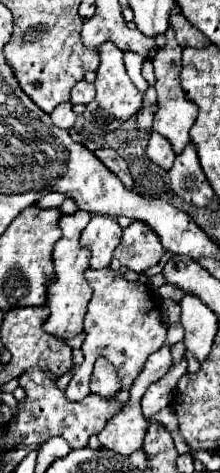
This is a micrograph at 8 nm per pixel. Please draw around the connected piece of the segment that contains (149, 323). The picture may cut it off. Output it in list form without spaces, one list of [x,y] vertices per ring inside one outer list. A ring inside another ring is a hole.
[[[111,268],[103,270],[87,270],[87,282],[93,288],[93,300],[89,302],[89,310],[85,316],[85,342],[81,346],[85,360],[81,366],[73,368],[71,382],[65,390],[67,398],[77,402],[87,396],[89,380],[93,374],[95,360],[99,356],[107,358],[119,372],[119,380],[123,382],[123,390],[131,390],[135,378],[141,374],[149,354],[163,348],[167,342],[167,326],[161,320],[161,304],[157,306],[157,298],[153,290],[143,282],[129,282],[123,276],[115,274]],[[159,316],[159,320],[157,320]]]

